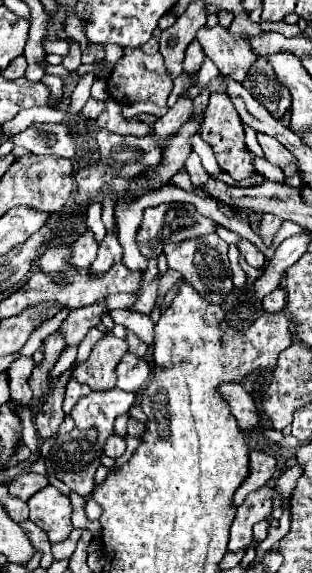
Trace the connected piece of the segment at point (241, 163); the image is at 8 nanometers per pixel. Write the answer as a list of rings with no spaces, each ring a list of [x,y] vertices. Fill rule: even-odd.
[[[210,93],[210,103],[204,111],[202,117],[202,139],[214,149],[216,153],[216,161],[222,167],[222,171],[226,171],[234,181],[242,181],[244,177],[254,173],[252,167],[252,157],[246,153],[246,143],[244,143],[244,127],[240,123],[240,117],[234,109],[234,105],[230,103],[226,93]]]

